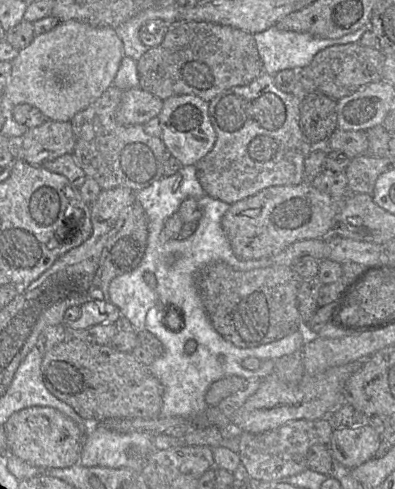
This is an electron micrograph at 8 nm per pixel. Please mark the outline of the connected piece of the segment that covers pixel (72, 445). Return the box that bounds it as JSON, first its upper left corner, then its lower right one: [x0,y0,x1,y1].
[5,407,85,469]

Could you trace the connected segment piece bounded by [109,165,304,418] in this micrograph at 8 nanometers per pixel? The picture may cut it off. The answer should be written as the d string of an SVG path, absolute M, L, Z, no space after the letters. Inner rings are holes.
M195 165L182 166L174 175L164 176L147 188L135 192L135 197L148 219L147 247L136 269L110 282L109 302L119 309L122 318L127 319L136 331L152 333L164 346L163 355L155 358L149 366L164 389L160 417L195 418L209 407L205 396L214 382L228 376L250 380L249 370L242 366L246 358L276 360L301 353L303 337L297 330L269 344L240 348L226 341L212 326L196 285L197 273L214 262L225 262L239 271L264 268L271 266L272 258L241 260L233 253L221 224L230 204L206 194L197 178ZM186 198L198 200L202 211L198 227L187 239L170 239L164 233L164 224L178 212ZM219 355L225 356L223 363L218 361Z

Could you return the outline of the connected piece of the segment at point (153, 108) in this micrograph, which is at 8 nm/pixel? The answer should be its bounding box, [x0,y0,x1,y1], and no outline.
[116,88,162,126]

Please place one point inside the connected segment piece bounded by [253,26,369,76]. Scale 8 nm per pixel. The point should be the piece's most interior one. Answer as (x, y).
(279, 50)

